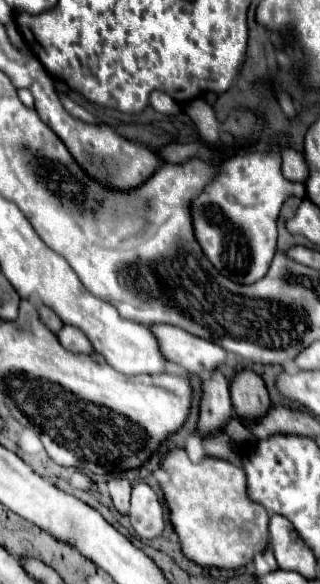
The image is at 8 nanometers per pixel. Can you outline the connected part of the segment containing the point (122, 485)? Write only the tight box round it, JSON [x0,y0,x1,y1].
[109,478,131,514]

